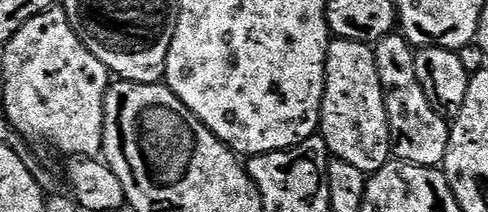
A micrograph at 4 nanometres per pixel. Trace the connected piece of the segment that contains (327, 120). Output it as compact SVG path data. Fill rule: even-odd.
M333 39L328 45L324 67L324 101L320 107L319 135L324 137L329 153L350 166L358 166L366 174L377 172L392 156L392 131L388 125L384 87L378 74L375 51L360 41Z

